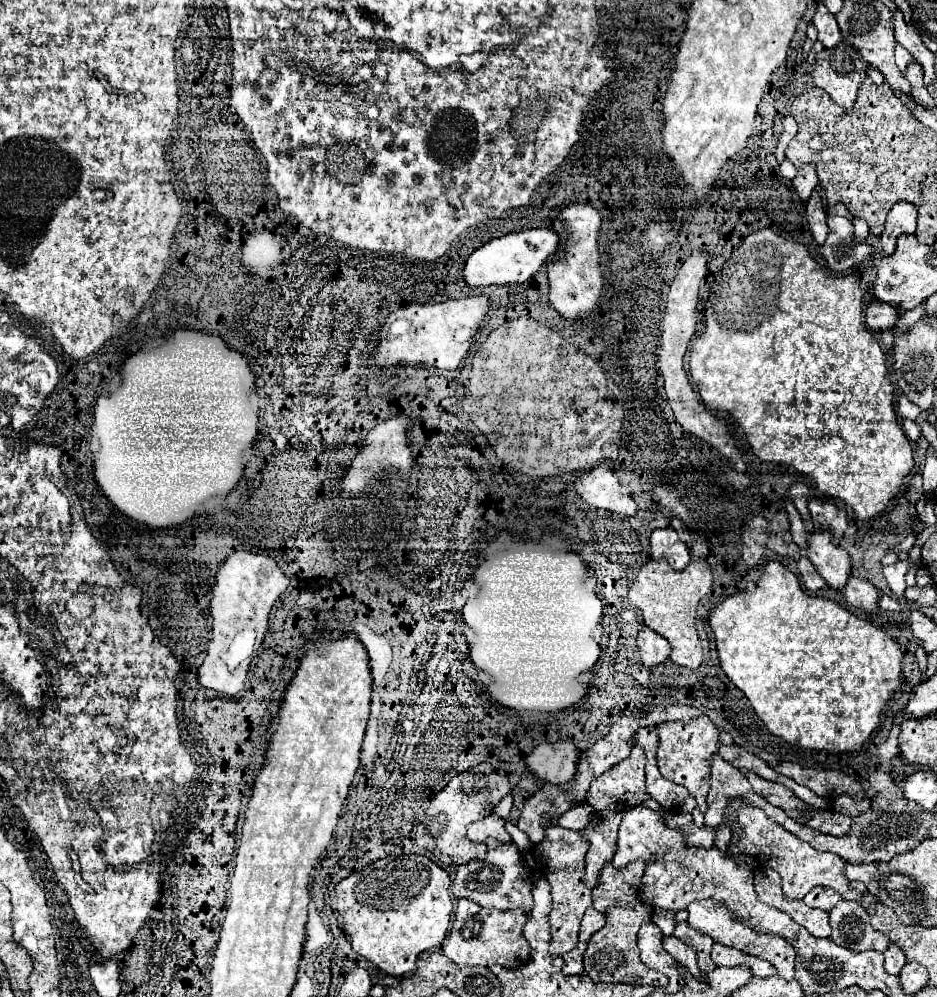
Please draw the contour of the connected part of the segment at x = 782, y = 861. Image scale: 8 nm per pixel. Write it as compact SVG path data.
M733 800L729 804L729 808L725 810L725 820L733 820L741 828L739 840L729 842L727 852L729 854L753 856L763 866L769 866L775 872L779 872L779 876L783 880L783 894L787 898L799 898L801 900L813 886L829 886L829 888L837 890L845 900L857 900L857 902L867 904L869 912L873 912L875 906L879 904L879 900L875 896L871 896L869 892L859 894L859 892L849 888L849 880L847 880L845 868L843 868L843 858L839 858L837 854L831 854L831 852L817 852L807 842L803 842L797 836L793 836L791 832L787 832L783 826L769 820L767 814L761 808L749 806L745 800Z

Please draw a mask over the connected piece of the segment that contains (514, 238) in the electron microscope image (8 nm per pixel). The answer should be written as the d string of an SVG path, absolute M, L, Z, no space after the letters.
M537 228L537 230L523 230L517 234L505 234L495 238L481 248L477 248L465 262L463 278L467 286L501 286L501 284L519 284L533 278L533 274L545 264L545 260L557 250L559 236L553 230Z

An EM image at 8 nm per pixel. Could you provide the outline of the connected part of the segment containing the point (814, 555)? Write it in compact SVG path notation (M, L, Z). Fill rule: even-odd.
M817 530L807 542L807 558L817 568L819 576L835 590L841 590L851 574L849 554L831 544L831 534L827 530Z

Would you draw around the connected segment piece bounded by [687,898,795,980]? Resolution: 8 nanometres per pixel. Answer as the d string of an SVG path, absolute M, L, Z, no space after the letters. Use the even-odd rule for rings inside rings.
M711 898L709 900L701 900L701 902L693 902L687 908L687 912L689 912L689 920L687 922L693 928L701 930L703 934L709 934L715 942L725 944L725 946L735 946L735 948L751 954L751 956L763 958L763 960L771 962L777 968L779 976L783 976L785 980L791 980L793 978L793 974L795 974L795 948L787 940L783 940L781 936L775 936L775 934L759 934L759 932L747 928L723 904L711 900Z

